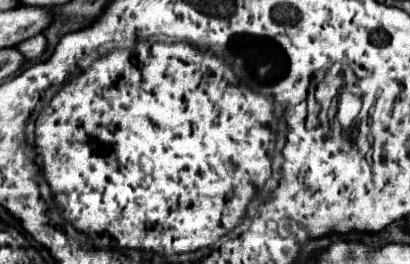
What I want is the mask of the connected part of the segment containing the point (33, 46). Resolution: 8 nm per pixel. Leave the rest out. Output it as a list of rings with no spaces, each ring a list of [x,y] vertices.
[[[37,34],[21,44],[17,44],[17,48],[21,50],[21,54],[27,58],[27,60],[35,60],[35,58],[41,58],[45,48],[47,48],[47,38],[45,34]]]

